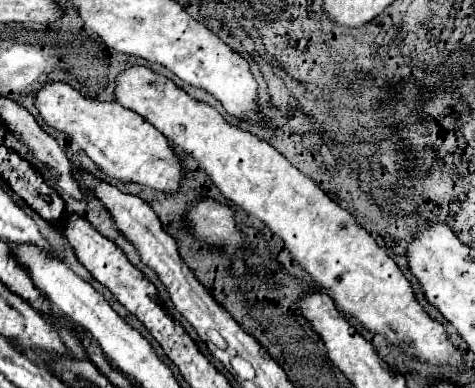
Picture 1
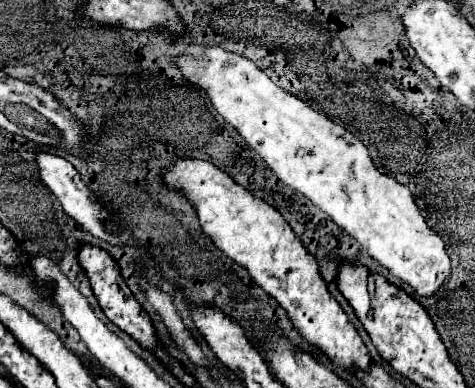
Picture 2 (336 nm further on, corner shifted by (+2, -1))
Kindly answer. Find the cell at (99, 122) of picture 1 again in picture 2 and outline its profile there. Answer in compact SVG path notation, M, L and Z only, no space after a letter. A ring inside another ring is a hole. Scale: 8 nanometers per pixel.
M178 159L176 165L164 169L164 185L178 189L188 197L198 211L202 231L230 259L246 267L252 279L288 311L294 327L308 343L316 345L334 363L340 363L350 371L354 371L354 367L368 369L370 355L356 327L326 289L314 257L272 205L254 197L208 161Z

